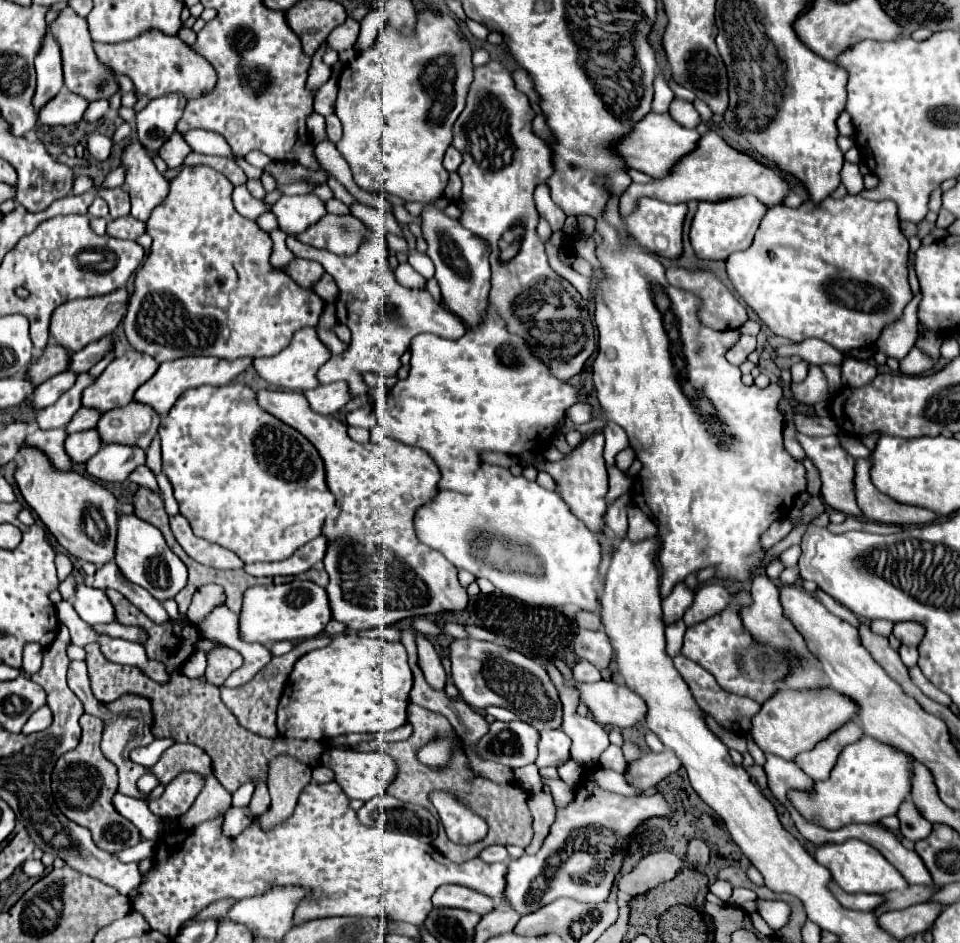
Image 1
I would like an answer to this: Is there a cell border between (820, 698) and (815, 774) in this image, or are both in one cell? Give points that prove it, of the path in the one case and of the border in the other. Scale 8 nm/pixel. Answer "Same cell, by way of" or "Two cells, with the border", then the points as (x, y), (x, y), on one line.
Two cells, with the border (794, 761), (796, 756), (810, 751), (819, 741), (828, 737), (835, 729), (848, 723), (852, 718), (856, 718)

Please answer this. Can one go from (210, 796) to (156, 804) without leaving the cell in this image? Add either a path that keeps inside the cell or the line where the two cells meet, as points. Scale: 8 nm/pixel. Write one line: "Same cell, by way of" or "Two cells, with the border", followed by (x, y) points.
Two cells, with the border (176, 820), (187, 813), (196, 799), (198, 799), (201, 791), (203, 791), (207, 777)

